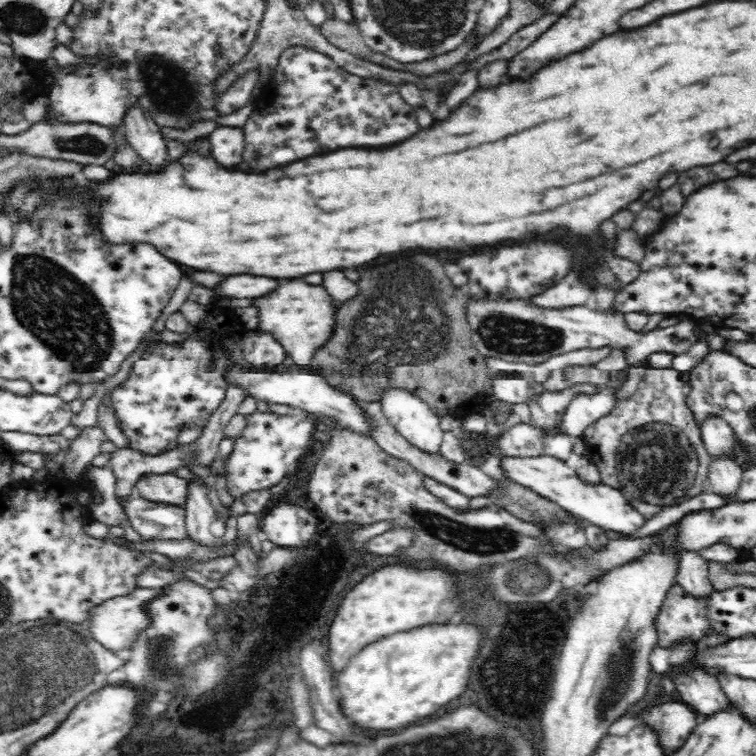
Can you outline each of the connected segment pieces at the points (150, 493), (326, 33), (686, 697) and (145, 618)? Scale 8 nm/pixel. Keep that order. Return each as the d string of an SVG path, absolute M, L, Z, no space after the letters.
M174 473L143 475L132 489L134 494L152 502L162 502L184 508L188 482Z
M328 19L319 26L319 33L334 46L338 46L340 49L346 52L351 52L354 56L364 59L366 62L383 66L384 68L390 68L392 70L400 70L402 68L408 68L408 66L402 66L400 62L396 62L387 56L378 54L373 50L370 50L366 44L364 44L362 35L357 29L357 25L349 25L339 19Z
M694 665L690 675L677 675L670 683L671 690L676 690L676 696L700 714L714 714L730 703L716 676L708 674L704 669L696 669Z
M140 587L123 596L116 596L112 600L96 605L90 610L89 626L92 637L103 647L122 653L137 637L137 634L149 625L151 620L149 620L149 614L145 612L145 604L158 595L161 595L161 590Z

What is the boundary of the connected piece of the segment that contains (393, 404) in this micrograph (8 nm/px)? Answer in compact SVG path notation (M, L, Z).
M388 389L382 392L382 398L378 401L385 421L393 426L411 446L427 454L438 454L438 448L444 438L444 430L440 427L441 417L432 407L405 389Z

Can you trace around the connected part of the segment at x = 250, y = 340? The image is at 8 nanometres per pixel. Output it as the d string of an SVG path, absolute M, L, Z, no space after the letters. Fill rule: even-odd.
M252 332L242 343L244 358L254 366L255 370L274 370L283 366L288 358L286 349L280 341L268 332Z

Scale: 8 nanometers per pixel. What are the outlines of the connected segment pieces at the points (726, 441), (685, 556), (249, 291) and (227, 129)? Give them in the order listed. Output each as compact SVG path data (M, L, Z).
M718 415L710 416L699 425L701 428L701 439L704 447L710 456L730 453L730 448L734 445L732 430L729 424Z
M683 551L679 554L680 568L676 576L676 585L681 585L686 593L694 597L707 599L713 591L712 583L708 579L707 560L698 555L698 551Z
M228 276L224 286L218 290L222 296L234 296L234 298L254 298L254 296L266 296L270 288L278 288L280 280L274 278L260 278L260 276Z
M218 126L208 137L212 156L220 164L240 166L245 149L245 136L242 127Z

